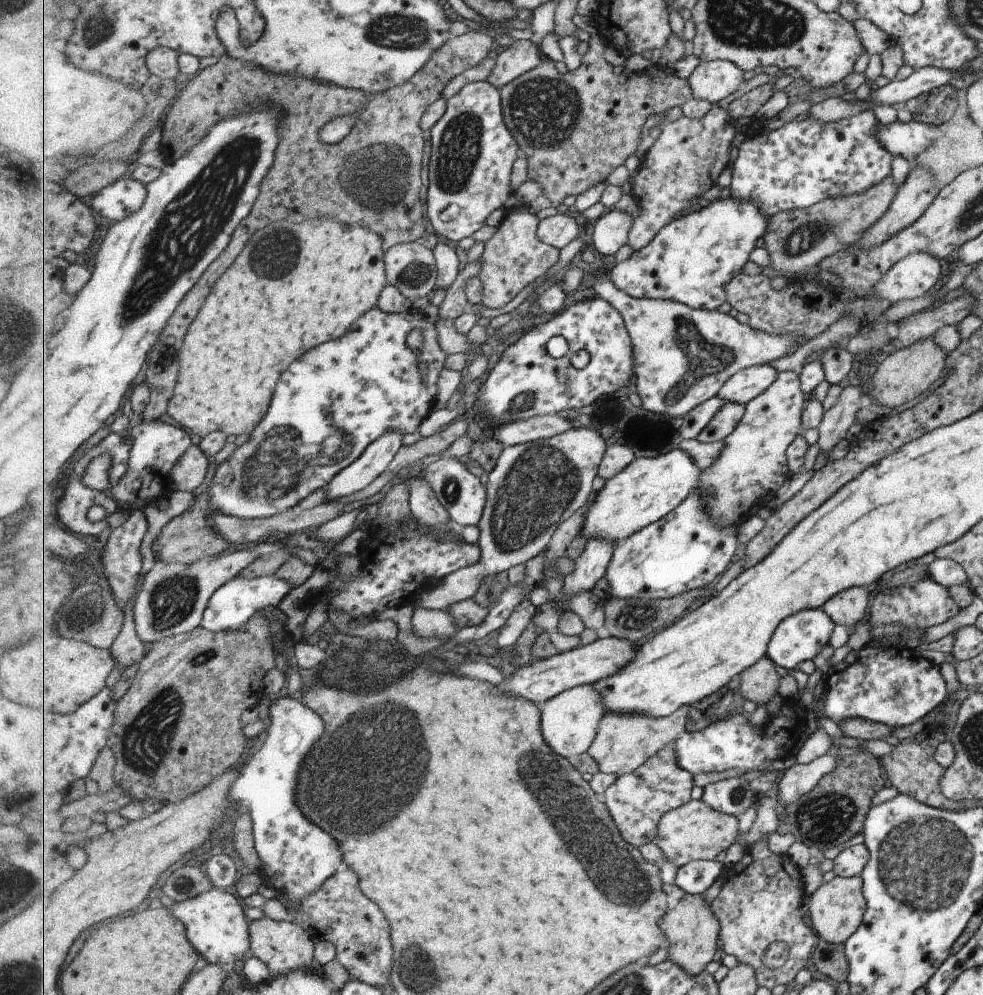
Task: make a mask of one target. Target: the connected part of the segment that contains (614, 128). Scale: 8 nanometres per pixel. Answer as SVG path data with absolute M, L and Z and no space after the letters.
M600 32L593 36L590 50L584 55L584 62L577 71L562 74L556 68L556 61L544 57L540 66L501 89L510 130L513 130L522 146L522 154L528 156L528 179L540 181L545 186L547 196L555 207L560 206L568 194L580 196L595 184L607 184L606 180L616 168L624 166L630 156L638 154L644 124L650 116L682 107L694 96L689 79L658 65L643 75L634 71L616 74L614 66L604 56L607 46Z

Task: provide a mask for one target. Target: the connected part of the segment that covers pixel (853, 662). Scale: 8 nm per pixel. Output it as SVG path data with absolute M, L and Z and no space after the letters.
M872 643L858 651L851 650L844 659L830 670L826 680L828 698L824 712L840 724L847 718L863 718L889 727L919 726L926 714L943 704L946 698L946 682L939 666L926 660L911 648L882 647Z

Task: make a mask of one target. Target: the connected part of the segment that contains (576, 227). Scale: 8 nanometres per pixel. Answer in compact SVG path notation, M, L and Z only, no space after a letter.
M557 213L541 222L539 235L548 245L561 250L580 236L580 224L576 217L570 216L570 214Z

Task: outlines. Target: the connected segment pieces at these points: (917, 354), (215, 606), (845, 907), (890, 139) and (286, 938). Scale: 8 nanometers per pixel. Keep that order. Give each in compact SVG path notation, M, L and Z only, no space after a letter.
M933 337L893 352L880 362L875 374L869 378L869 396L872 403L898 410L931 390L942 376L948 354L934 344Z
M276 575L258 578L236 577L227 582L210 599L205 612L205 619L202 626L214 632L222 632L230 629L241 631L249 623L249 620L266 608L269 604L281 606L286 595L296 587L293 587L287 580Z
M860 875L853 877L838 877L828 883L822 883L808 897L808 917L814 923L818 936L828 944L842 945L857 932L863 924L866 910L866 899L863 894L864 879Z
M896 119L888 125L878 123L875 138L893 158L903 156L912 165L937 140L939 128L914 119L908 122Z
M266 915L258 920L251 922L251 932L253 934L253 956L260 957L268 963L273 970L272 979L281 977L282 975L291 973L296 969L308 967L315 971L324 973L322 965L316 960L315 950L317 949L317 942L314 937L296 921L286 919L279 921Z

